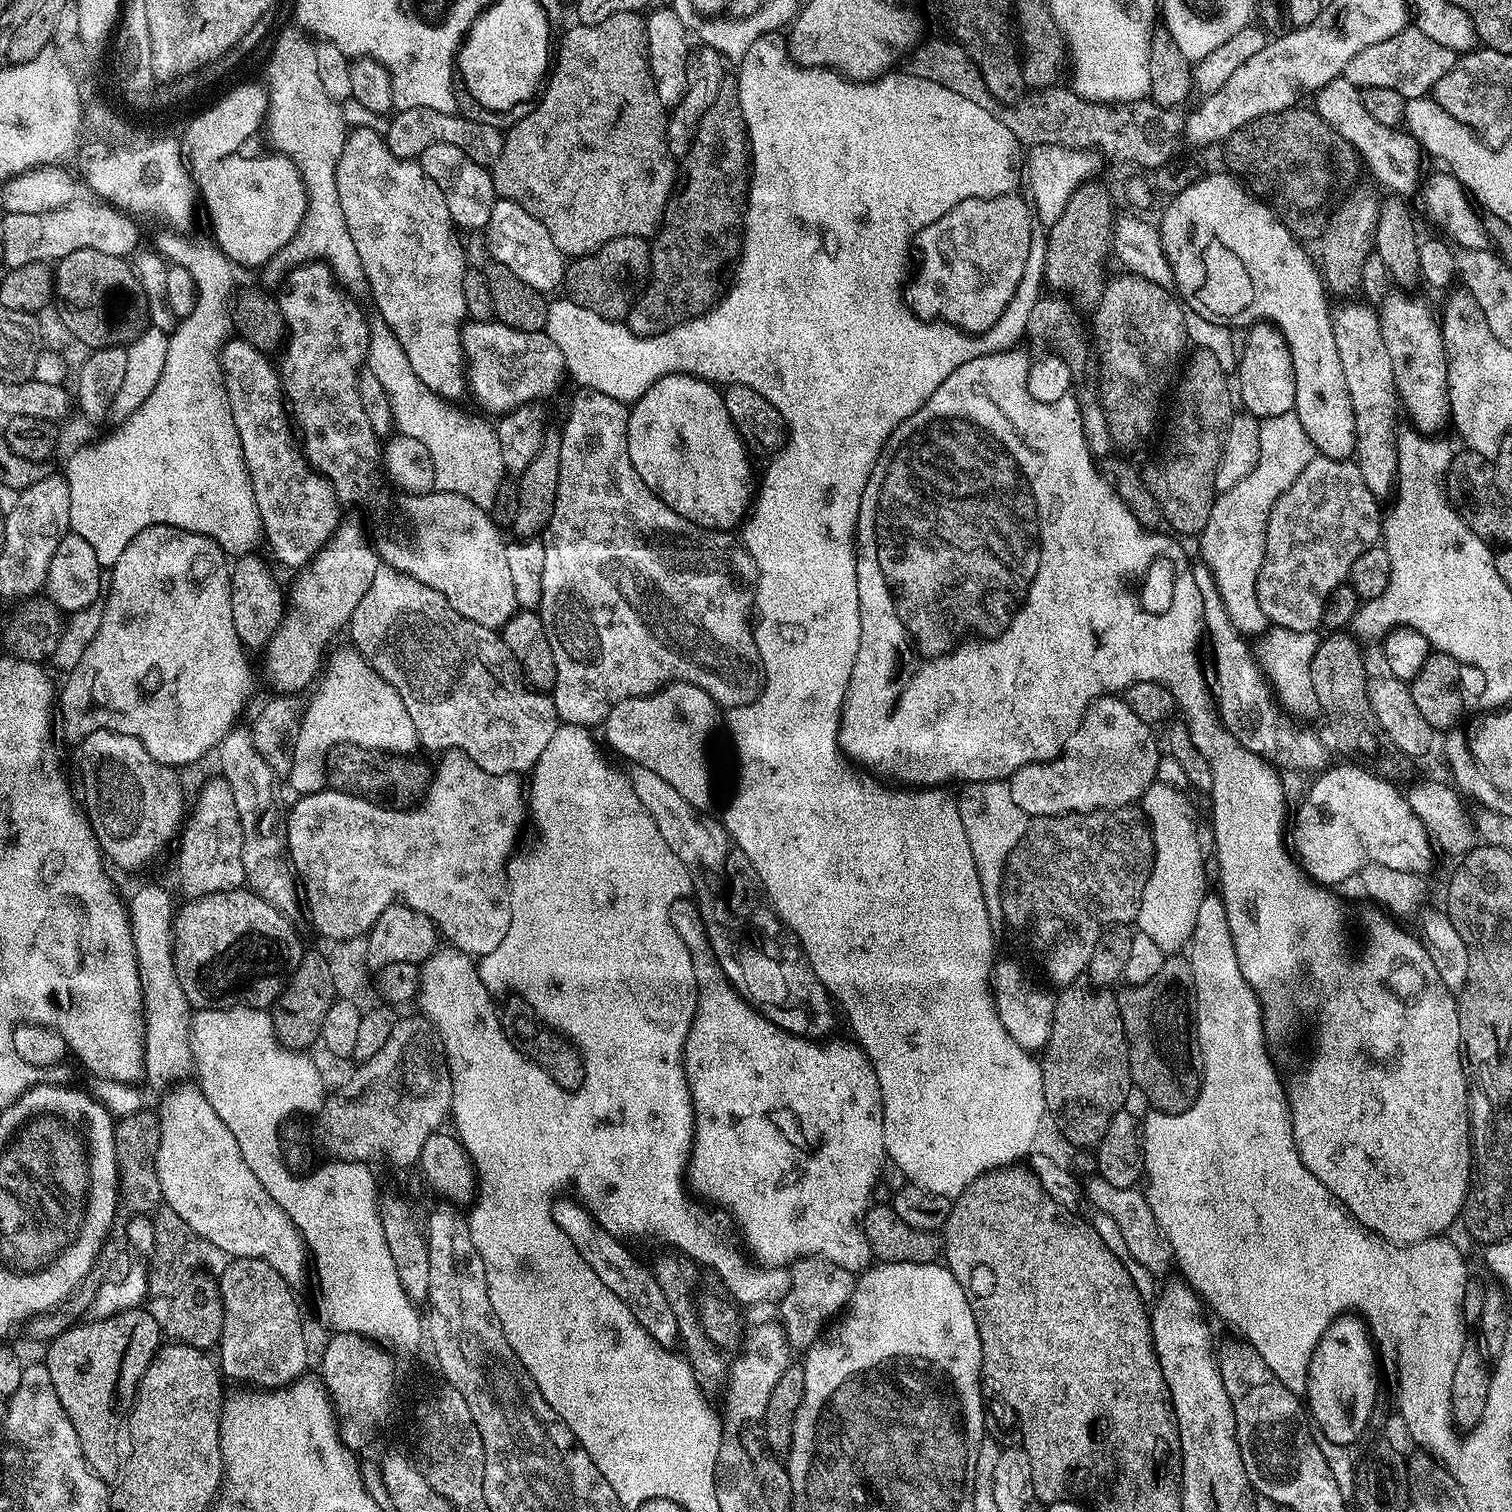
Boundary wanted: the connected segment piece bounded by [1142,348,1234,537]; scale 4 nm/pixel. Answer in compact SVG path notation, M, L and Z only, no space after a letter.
M1196 348L1193 353L1192 357L1187 357L1184 377L1183 372L1179 377L1180 409L1176 412L1176 433L1156 468L1145 467L1142 475L1150 494L1154 494L1158 502L1163 523L1169 524L1173 533L1199 537L1206 522L1210 522L1210 510L1218 495L1214 476L1234 415L1234 388L1228 385L1229 373L1222 370L1218 358L1214 358L1210 350Z

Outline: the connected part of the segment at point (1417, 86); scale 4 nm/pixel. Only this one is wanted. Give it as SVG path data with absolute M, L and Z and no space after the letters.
M1409 26L1403 32L1394 34L1394 38L1386 38L1386 42L1378 42L1378 46L1366 46L1366 50L1354 54L1354 58L1350 58L1350 62L1344 68L1344 76L1361 90L1387 86L1390 90L1398 90L1398 94L1409 98L1427 96L1435 89L1438 78L1442 78L1442 74L1446 74L1446 70L1454 66L1457 58L1457 53L1446 50L1446 46L1438 46L1434 38L1426 38L1426 34L1422 34L1415 26Z

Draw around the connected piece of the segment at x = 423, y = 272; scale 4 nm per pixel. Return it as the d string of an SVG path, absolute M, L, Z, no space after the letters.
M356 126L351 129L342 146L342 158L338 158L336 167L336 185L338 186L338 202L342 202L342 218L346 218L346 226L350 230L350 238L354 238L354 250L358 250L358 258L362 258L362 270L366 281L367 291L372 291L372 300L376 303L379 319L398 338L406 358L410 358L410 366L414 366L414 374L426 382L432 390L445 398L465 395L466 374L464 371L463 352L460 349L460 329L465 323L468 311L466 310L466 298L462 298L462 278L466 271L464 264L464 248L460 245L457 229L452 222L452 215L446 206L446 198L442 198L442 190L434 186L432 179L422 170L422 166L415 160L403 160L398 158L388 149L387 139L375 132L372 126Z

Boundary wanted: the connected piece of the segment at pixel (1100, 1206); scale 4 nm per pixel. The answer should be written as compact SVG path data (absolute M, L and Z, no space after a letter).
M1089 1175L1083 1185L1084 1195L1089 1205L1093 1204L1096 1212L1106 1214L1114 1218L1114 1223L1118 1225L1118 1231L1122 1234L1122 1239L1126 1241L1126 1246L1130 1249L1130 1255L1137 1262L1142 1262L1146 1270L1150 1270L1156 1277L1163 1277L1163 1272L1173 1267L1174 1257L1172 1247L1165 1241L1158 1222L1154 1218L1154 1210L1150 1210L1147 1195L1139 1187L1123 1188L1114 1186L1111 1182L1106 1182L1100 1175Z

